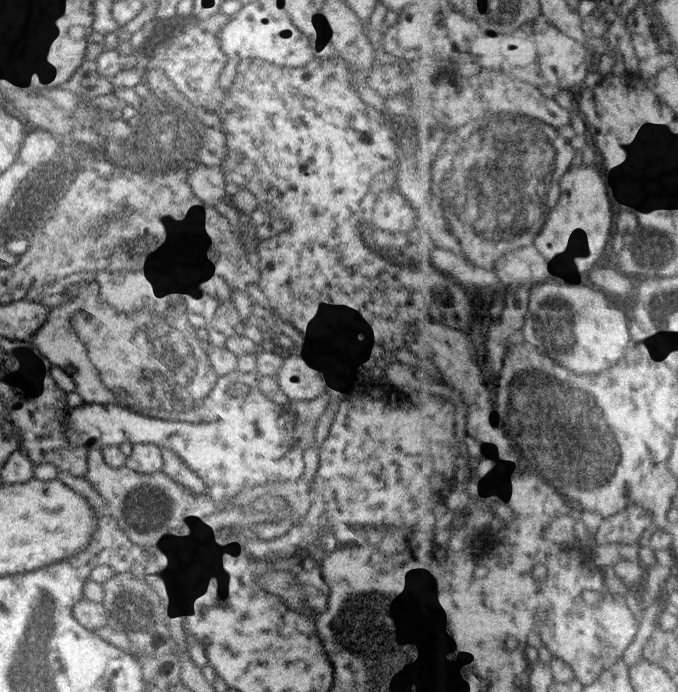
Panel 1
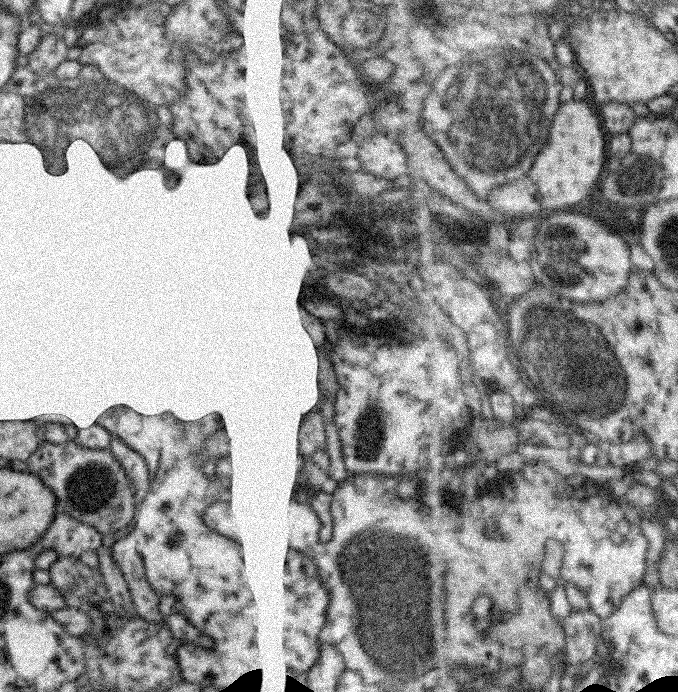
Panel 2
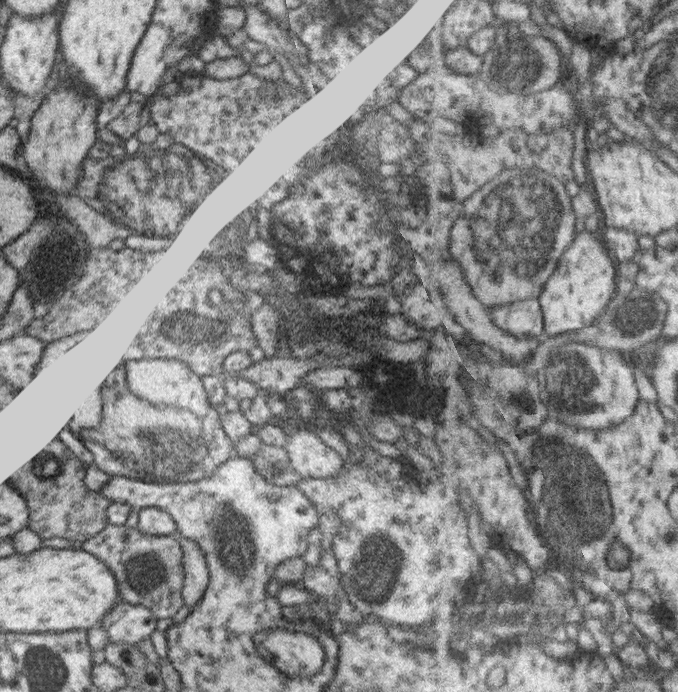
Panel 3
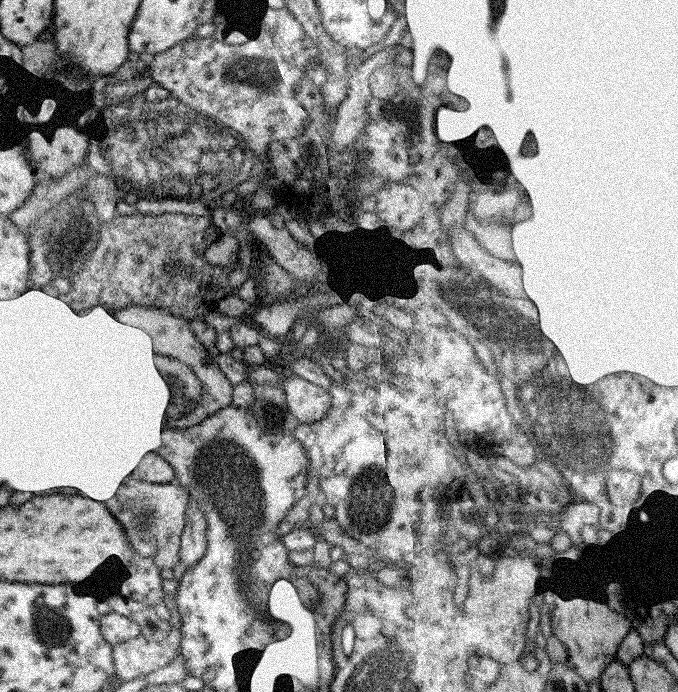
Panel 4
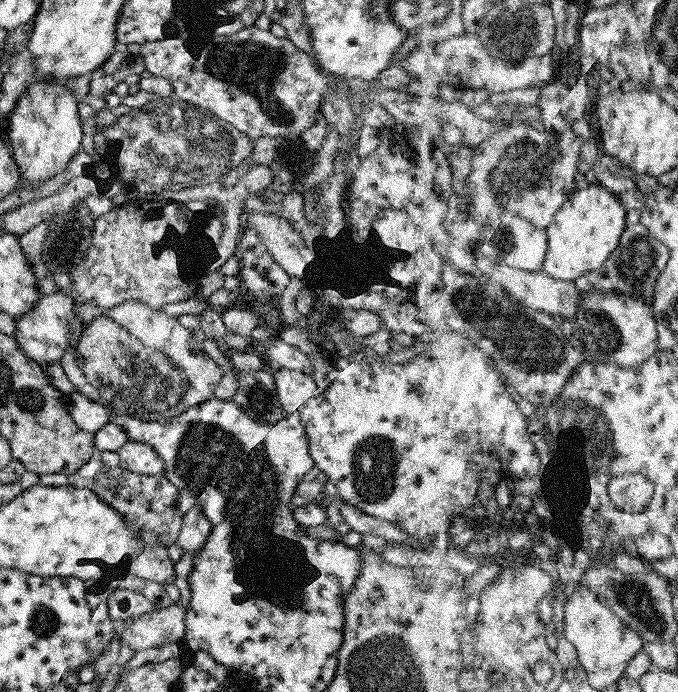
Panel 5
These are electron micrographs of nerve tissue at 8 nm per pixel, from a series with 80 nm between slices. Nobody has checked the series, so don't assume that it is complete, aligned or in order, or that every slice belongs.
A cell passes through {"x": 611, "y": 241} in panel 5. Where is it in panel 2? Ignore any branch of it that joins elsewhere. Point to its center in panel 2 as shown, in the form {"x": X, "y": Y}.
{"x": 566, "y": 172}

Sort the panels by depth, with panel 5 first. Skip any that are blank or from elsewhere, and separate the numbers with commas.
5, 4, 3, 2, 1

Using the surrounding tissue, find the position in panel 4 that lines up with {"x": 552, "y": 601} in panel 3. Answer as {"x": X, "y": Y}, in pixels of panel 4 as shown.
{"x": 542, "y": 502}

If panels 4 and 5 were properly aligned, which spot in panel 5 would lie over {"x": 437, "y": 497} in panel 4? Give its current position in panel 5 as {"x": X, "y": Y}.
{"x": 450, "y": 507}

